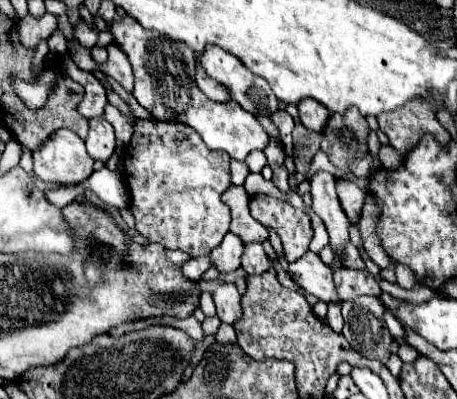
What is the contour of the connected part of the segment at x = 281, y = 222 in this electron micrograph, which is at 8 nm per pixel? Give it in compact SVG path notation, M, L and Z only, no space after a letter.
M258 194L250 198L250 214L260 224L272 228L280 236L288 262L296 262L308 252L308 244L312 240L312 226L304 210L296 210L288 202L276 200L272 196Z

